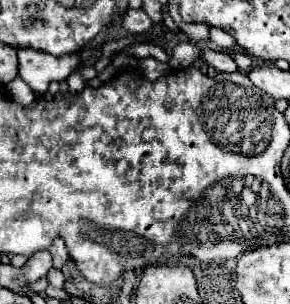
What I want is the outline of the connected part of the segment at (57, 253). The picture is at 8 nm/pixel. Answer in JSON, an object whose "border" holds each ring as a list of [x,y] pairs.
{"border":[[[56,239],[56,241],[52,243],[50,255],[52,255],[52,259],[54,259],[54,267],[56,267],[56,269],[62,269],[62,265],[68,261],[68,251],[66,251],[62,239]]]}

